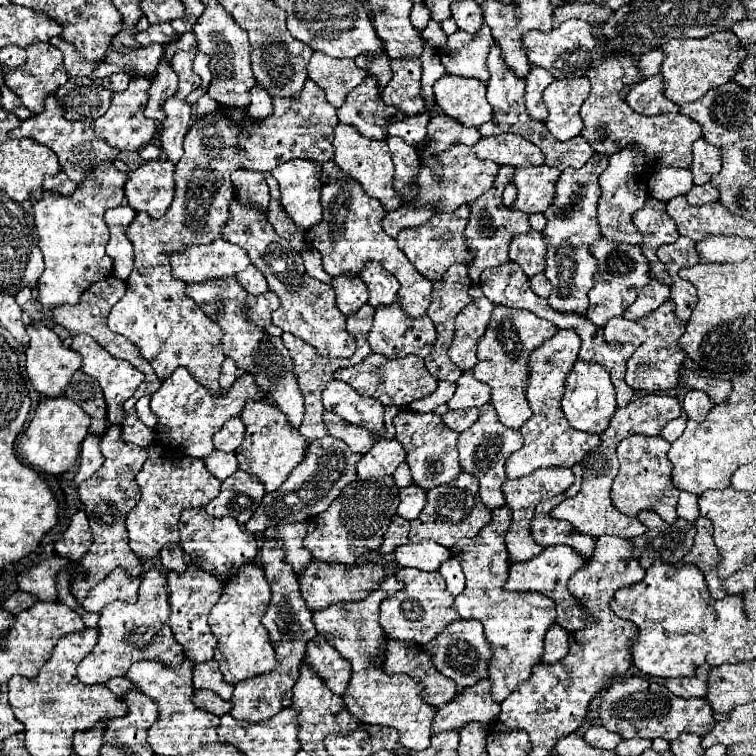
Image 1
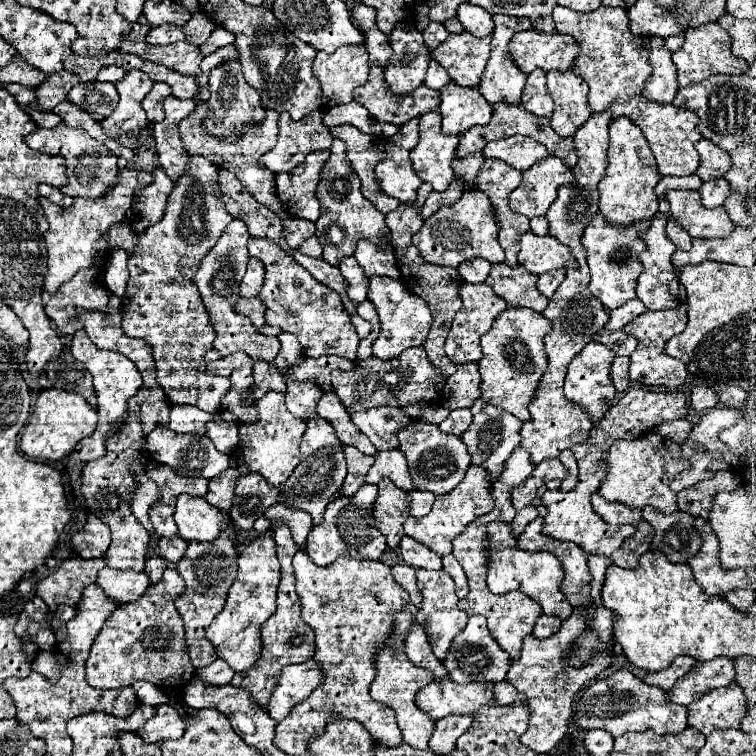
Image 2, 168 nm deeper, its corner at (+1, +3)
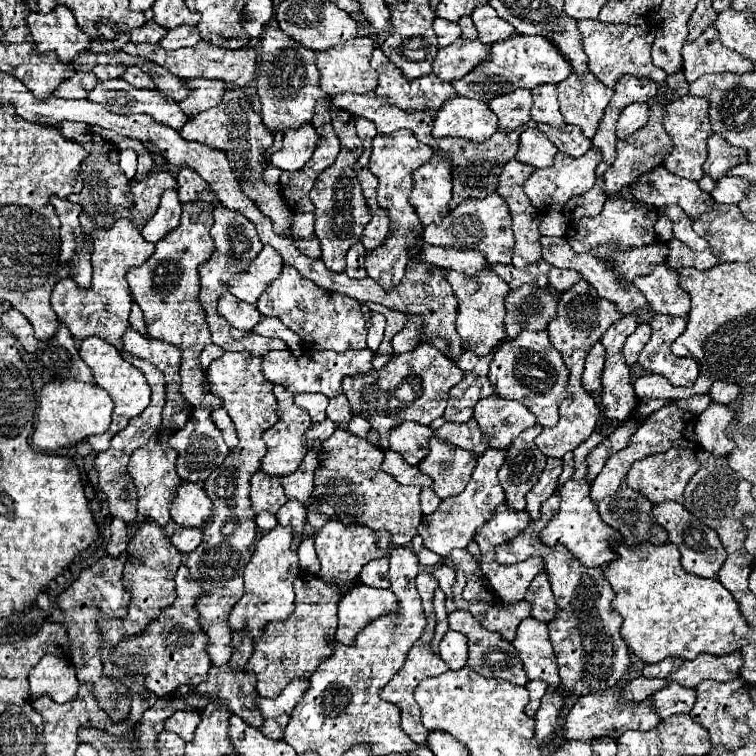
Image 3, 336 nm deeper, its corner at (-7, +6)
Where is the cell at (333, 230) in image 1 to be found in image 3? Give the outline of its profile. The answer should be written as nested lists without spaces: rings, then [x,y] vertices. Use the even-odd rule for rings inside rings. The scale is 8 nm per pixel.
[[[341,111],[339,117],[333,119],[333,129],[341,141],[341,153],[337,155],[335,163],[321,171],[321,175],[317,177],[311,189],[311,201],[315,205],[315,235],[323,249],[321,259],[325,261],[325,265],[329,265],[329,269],[343,271],[347,251],[351,249],[351,245],[359,243],[365,225],[371,221],[371,209],[353,173],[353,165],[363,153],[361,139],[355,135],[355,117],[349,111]]]

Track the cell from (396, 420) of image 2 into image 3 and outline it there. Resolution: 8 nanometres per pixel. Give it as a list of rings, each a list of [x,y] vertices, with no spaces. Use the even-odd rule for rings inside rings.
[[[403,421],[389,431],[389,445],[409,465],[417,465],[417,461],[421,461],[421,457],[425,457],[427,453],[427,441],[431,435],[433,429],[429,425],[421,425],[417,421]]]

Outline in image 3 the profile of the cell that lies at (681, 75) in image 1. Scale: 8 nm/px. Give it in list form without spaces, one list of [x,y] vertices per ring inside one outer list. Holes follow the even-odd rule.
[[[713,25],[707,27],[695,41],[687,43],[681,49],[681,55],[685,63],[683,73],[689,83],[705,73],[749,73],[755,69],[753,61],[721,45],[719,33]]]

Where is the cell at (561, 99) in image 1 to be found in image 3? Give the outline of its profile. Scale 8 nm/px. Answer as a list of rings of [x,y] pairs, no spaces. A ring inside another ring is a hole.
[[[571,73],[557,85],[557,97],[561,113],[569,125],[579,127],[585,137],[593,139],[597,125],[603,117],[603,109],[613,97],[613,89],[601,85],[593,73]]]

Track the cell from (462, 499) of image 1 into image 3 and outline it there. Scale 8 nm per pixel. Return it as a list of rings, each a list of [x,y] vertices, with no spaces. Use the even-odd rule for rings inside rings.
[[[487,449],[477,459],[477,467],[475,467],[473,477],[471,477],[469,485],[465,487],[465,491],[455,495],[455,497],[443,499],[441,505],[437,507],[437,511],[427,515],[421,521],[417,531],[423,537],[423,545],[427,549],[431,549],[433,553],[437,553],[441,557],[447,557],[453,549],[463,549],[469,543],[469,539],[475,535],[475,531],[489,521],[495,507],[505,503],[505,491],[503,491],[503,487],[501,487],[501,483],[497,479],[497,473],[499,473],[499,469],[503,465],[503,459],[505,459],[505,451]]]

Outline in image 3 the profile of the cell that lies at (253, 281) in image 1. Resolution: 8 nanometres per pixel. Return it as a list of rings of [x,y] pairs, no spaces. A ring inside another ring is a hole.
[[[263,247],[263,251],[253,259],[249,269],[243,275],[237,275],[235,281],[231,281],[229,291],[241,301],[255,303],[259,295],[267,289],[267,285],[273,279],[277,279],[281,267],[283,267],[281,255],[273,247]]]

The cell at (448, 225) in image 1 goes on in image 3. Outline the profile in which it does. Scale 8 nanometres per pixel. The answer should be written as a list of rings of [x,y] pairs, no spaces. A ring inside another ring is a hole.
[[[489,193],[483,199],[465,199],[457,209],[449,211],[439,225],[429,225],[423,231],[423,241],[429,245],[451,247],[451,249],[477,249],[485,253],[487,261],[493,263],[511,263],[513,255],[513,233],[511,233],[511,215],[505,199],[497,193]]]

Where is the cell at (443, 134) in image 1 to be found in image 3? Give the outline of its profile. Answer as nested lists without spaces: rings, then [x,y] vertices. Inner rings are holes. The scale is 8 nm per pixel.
[[[433,151],[433,157],[421,165],[415,173],[415,187],[411,193],[411,203],[423,223],[439,223],[443,213],[449,211],[451,201],[451,159],[443,151]]]

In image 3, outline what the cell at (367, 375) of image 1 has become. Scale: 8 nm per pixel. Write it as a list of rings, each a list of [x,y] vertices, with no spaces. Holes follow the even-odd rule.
[[[419,343],[413,351],[393,355],[391,361],[377,371],[367,371],[359,375],[347,375],[343,381],[343,395],[349,399],[355,415],[365,417],[373,429],[381,433],[381,449],[389,449],[385,441],[389,429],[401,421],[417,421],[429,425],[433,419],[441,417],[447,407],[449,389],[463,379],[463,371],[449,361],[431,343]]]

